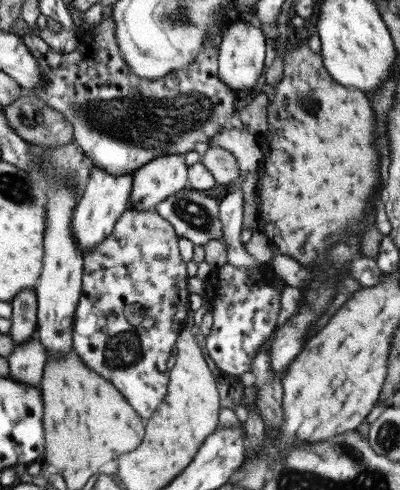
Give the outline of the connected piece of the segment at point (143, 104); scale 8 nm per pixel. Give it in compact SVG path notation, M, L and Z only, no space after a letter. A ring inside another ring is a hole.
M111 16L107 19L103 19L100 23L97 23L93 29L91 29L91 41L95 41L95 59L91 59L87 55L87 51L83 47L79 49L75 48L71 53L59 53L53 51L43 39L41 39L35 29L31 29L28 32L22 33L25 45L29 48L29 51L37 58L41 69L44 71L44 83L40 87L36 87L31 94L35 99L41 99L41 102L51 106L53 109L60 111L66 120L70 121L74 129L74 139L81 145L84 155L95 164L97 167L104 169L110 174L129 174L133 173L136 169L143 167L146 163L149 163L156 157L163 157L169 154L185 154L188 151L193 151L196 143L208 143L213 139L213 135L216 135L218 129L221 126L229 124L231 113L235 111L233 102L238 98L235 95L236 91L231 89L231 86L224 84L218 78L218 46L213 45L213 40L205 40L202 45L202 50L194 57L194 62L185 65L181 69L174 69L171 73L168 73L165 77L159 78L158 80L146 80L142 77L136 76L129 67L127 61L120 52L119 44L116 40L116 33L113 32L111 35Z

